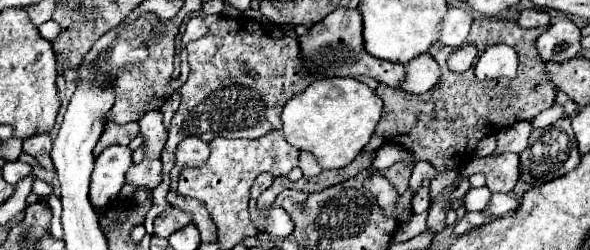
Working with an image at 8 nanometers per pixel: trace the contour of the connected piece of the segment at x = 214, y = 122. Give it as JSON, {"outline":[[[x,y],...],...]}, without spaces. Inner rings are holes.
{"outline":[[[204,16],[204,22],[210,32],[196,42],[188,42],[192,70],[186,84],[174,92],[182,100],[172,118],[172,128],[162,150],[162,182],[152,190],[152,208],[144,222],[148,234],[152,234],[154,218],[168,208],[168,174],[174,166],[174,150],[180,140],[188,136],[200,136],[204,142],[210,142],[216,138],[214,132],[220,132],[220,136],[228,138],[256,140],[270,130],[280,130],[280,114],[286,100],[312,82],[312,76],[308,76],[304,70],[298,40],[290,36],[276,38],[266,32],[260,22],[246,20],[246,16]]]}

